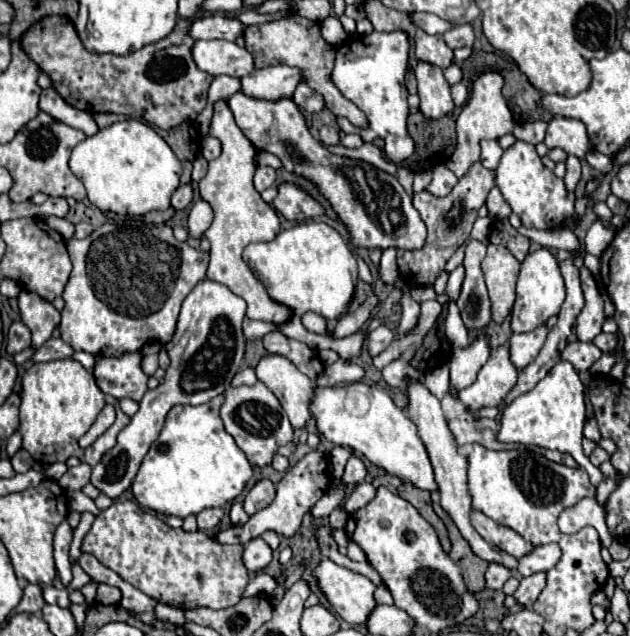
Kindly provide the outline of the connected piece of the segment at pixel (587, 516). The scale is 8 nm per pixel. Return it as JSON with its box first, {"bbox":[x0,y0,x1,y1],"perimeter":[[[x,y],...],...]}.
{"bbox":[558,499,612,547],"perimeter":[[[582,499],[578,505],[564,509],[558,519],[562,533],[576,533],[586,525],[592,525],[600,533],[600,541],[604,547],[610,547],[612,535],[604,523],[604,509],[596,503],[596,499]]]}

